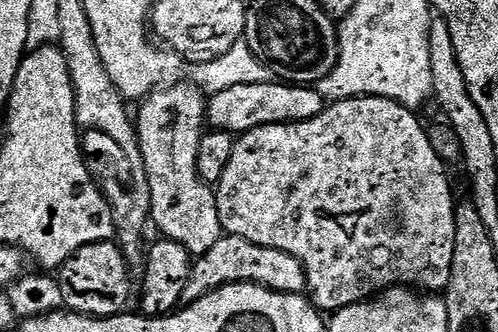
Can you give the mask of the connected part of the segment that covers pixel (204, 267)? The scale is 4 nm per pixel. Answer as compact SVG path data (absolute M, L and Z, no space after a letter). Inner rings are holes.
M225 235L218 239L218 243L214 243L214 247L210 247L210 251L193 260L186 291L182 291L182 302L184 305L193 305L212 290L227 285L261 285L279 293L303 294L307 290L308 280L302 263L294 259L294 255L274 247L250 243L250 239Z

